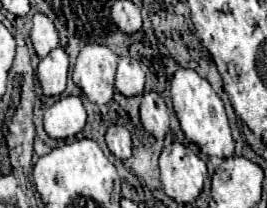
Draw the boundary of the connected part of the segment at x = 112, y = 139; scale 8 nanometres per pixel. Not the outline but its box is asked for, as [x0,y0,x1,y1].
[105,126,131,160]

